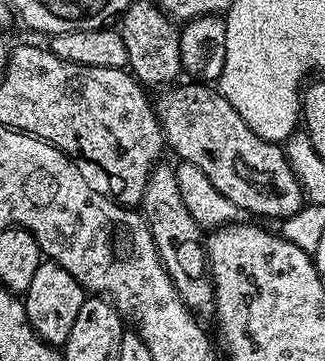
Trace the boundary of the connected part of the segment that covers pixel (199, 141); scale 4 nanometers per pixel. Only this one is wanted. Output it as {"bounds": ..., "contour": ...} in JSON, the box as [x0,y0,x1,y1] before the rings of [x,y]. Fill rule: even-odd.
{"bounds":[154,85,303,220],"contour":[[[182,85],[163,89],[154,102],[165,145],[169,149],[171,146],[181,161],[196,164],[196,168],[212,180],[216,190],[228,196],[239,211],[283,220],[303,208],[303,188],[290,167],[285,149],[277,142],[256,136],[213,85]]]}

